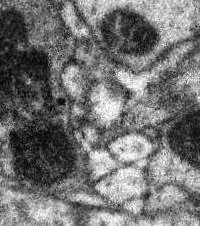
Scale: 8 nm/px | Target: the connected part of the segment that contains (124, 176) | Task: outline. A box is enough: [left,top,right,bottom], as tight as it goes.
[92,165,152,206]

